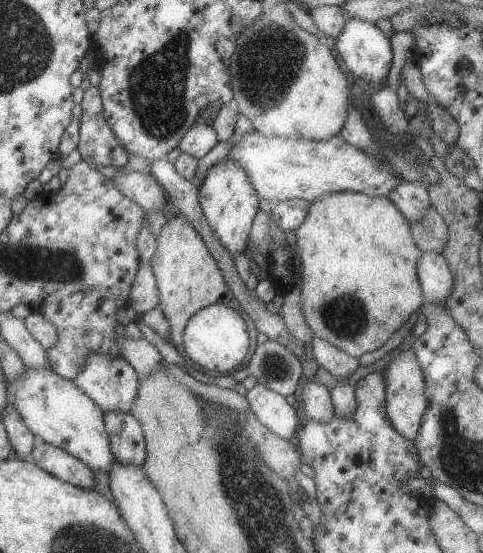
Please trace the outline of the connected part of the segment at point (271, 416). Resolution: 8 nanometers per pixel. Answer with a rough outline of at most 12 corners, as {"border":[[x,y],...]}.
{"border":[[259,383],[245,399],[261,425],[295,443],[301,411]]}

